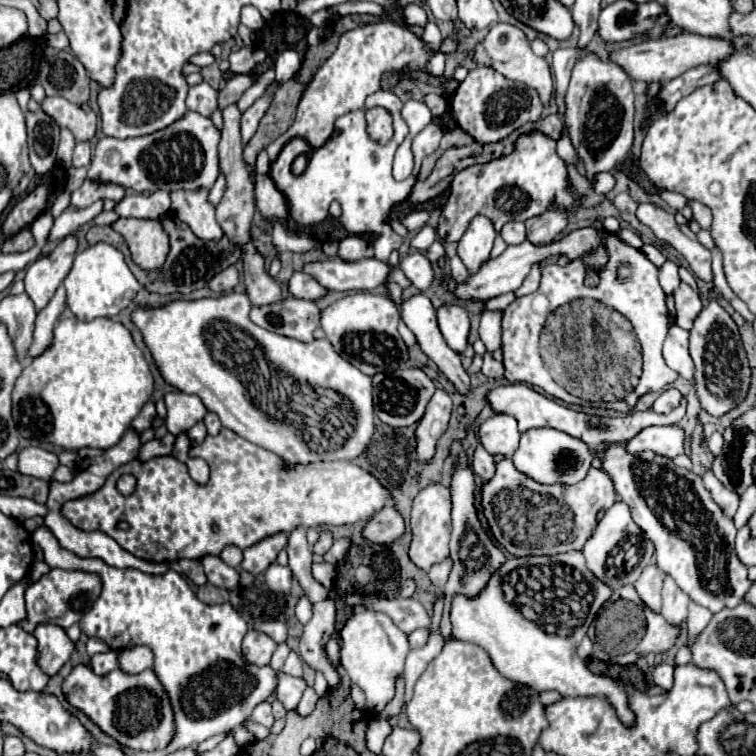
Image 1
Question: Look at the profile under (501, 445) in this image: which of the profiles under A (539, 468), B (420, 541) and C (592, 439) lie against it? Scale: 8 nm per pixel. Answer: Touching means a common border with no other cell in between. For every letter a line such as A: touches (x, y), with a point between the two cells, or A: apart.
A: touches (518, 444)
B: apart
C: touches (513, 418)

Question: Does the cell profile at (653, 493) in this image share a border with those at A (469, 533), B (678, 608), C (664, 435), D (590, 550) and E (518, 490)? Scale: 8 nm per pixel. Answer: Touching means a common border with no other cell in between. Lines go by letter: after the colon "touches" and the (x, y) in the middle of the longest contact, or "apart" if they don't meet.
A: apart
B: touches (679, 586)
C: touches (648, 451)
D: touches (639, 527)
E: touches (611, 482)

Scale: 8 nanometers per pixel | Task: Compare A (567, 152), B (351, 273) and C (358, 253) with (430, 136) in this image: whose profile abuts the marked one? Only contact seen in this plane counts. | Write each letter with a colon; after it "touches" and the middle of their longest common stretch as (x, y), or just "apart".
A: apart
B: touches (379, 259)
C: touches (372, 248)

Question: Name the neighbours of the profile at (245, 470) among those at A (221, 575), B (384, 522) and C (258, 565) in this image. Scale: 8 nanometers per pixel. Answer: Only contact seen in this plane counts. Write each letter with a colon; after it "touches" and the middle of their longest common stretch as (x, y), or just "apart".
A: touches (209, 555)
B: touches (376, 510)
C: touches (264, 538)

